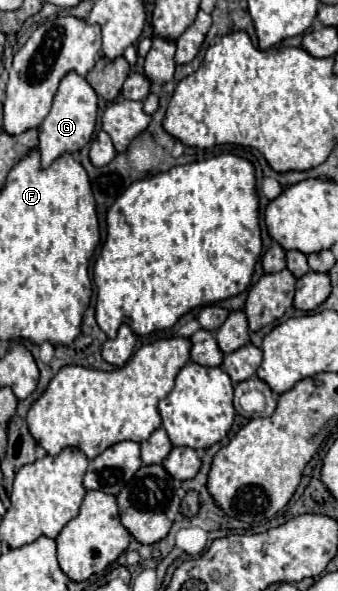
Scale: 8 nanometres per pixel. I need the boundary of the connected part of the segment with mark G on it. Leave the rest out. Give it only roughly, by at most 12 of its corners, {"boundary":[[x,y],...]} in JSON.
{"boundary":[[71,71],[39,129],[41,169],[93,137],[97,95]]}

